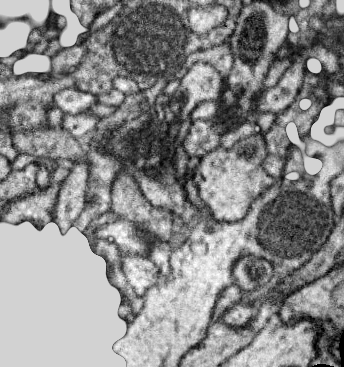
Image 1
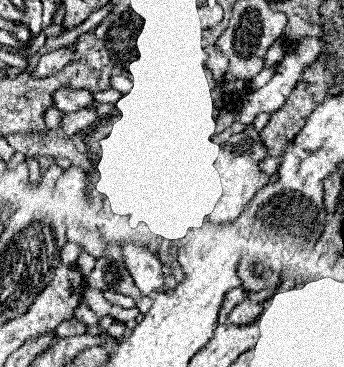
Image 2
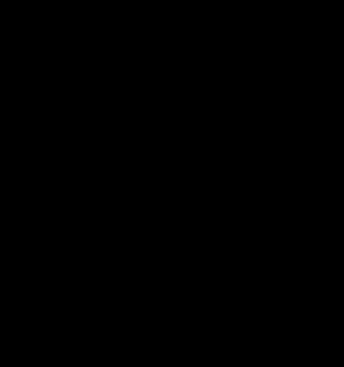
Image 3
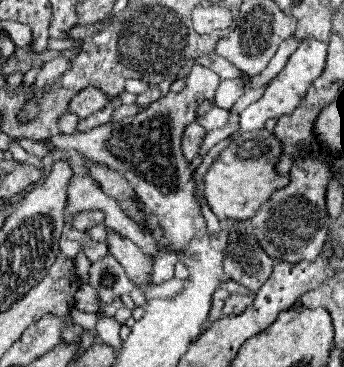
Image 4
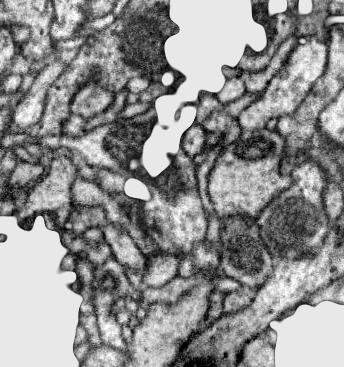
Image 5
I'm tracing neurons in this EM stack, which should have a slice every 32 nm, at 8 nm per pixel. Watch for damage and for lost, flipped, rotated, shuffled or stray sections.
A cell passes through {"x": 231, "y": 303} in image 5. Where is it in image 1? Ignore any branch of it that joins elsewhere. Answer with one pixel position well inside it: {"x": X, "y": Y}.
{"x": 240, "y": 316}

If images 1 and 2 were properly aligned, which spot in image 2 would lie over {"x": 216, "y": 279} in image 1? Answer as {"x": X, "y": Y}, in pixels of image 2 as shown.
{"x": 223, "y": 281}

